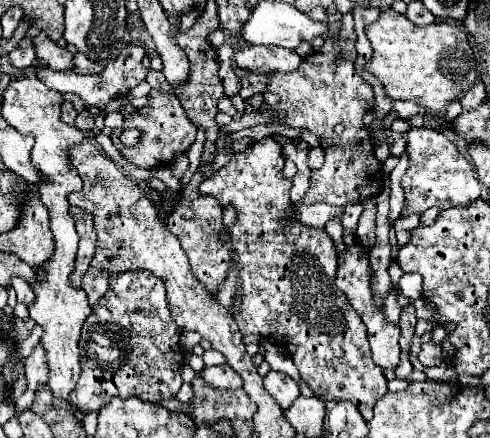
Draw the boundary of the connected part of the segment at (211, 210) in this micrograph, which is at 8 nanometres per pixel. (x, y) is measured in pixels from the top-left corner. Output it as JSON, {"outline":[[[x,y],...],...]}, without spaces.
{"outline":[[[200,169],[192,175],[190,183],[184,187],[184,193],[182,193],[180,201],[174,205],[174,209],[172,209],[166,225],[180,239],[182,249],[188,255],[192,275],[216,299],[218,287],[222,285],[222,281],[224,281],[224,277],[228,273],[228,247],[220,245],[220,241],[218,241],[218,233],[224,229],[222,209],[220,209],[220,203],[214,197],[200,197],[200,191],[198,191],[200,181],[204,181],[204,179],[212,177],[212,175],[214,173],[200,171]]]}

